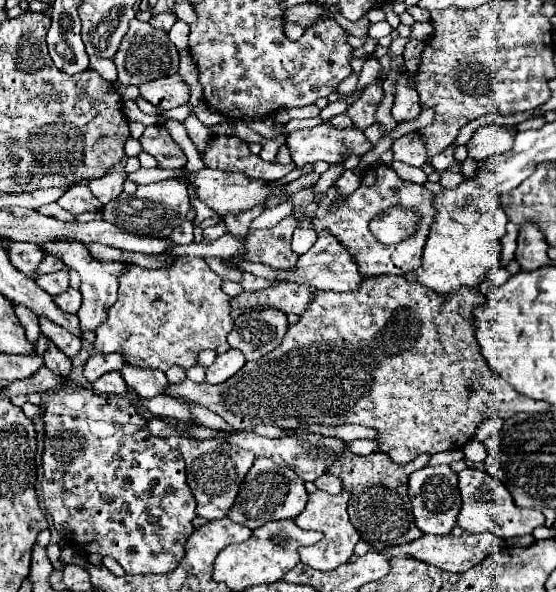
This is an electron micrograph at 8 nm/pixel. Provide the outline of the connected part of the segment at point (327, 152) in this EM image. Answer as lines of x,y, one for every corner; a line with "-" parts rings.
320,123
312,129
300,129
288,135
288,149
298,167
306,163
342,163
350,155
364,155
372,145
356,127
338,129
330,123

